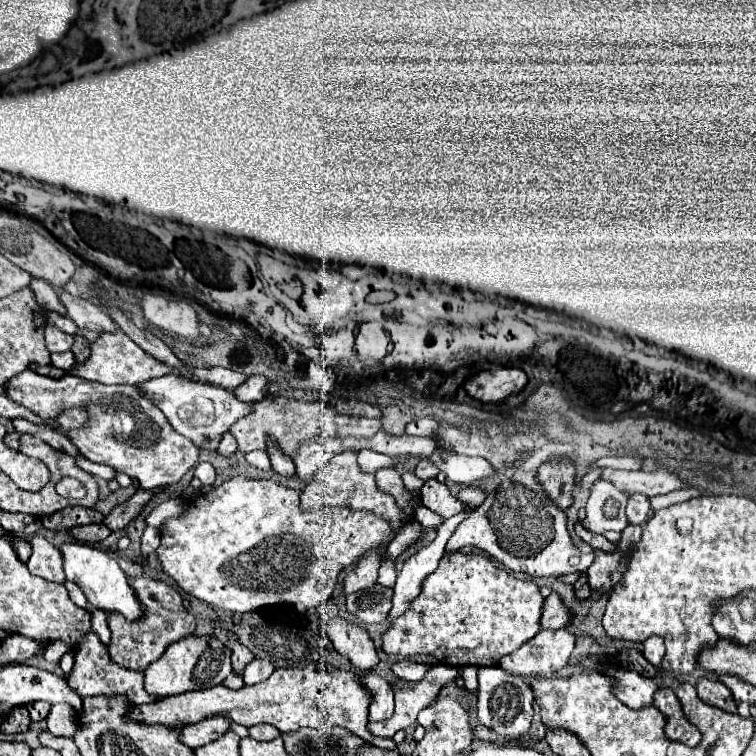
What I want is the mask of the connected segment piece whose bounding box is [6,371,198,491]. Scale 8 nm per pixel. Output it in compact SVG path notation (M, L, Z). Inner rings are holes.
M32 371L18 373L6 383L6 387L12 401L46 419L50 427L56 425L56 419L62 411L84 405L90 413L88 425L70 429L70 433L64 433L64 437L68 437L86 459L114 467L116 471L122 471L140 481L140 489L150 491L156 487L172 485L180 481L182 475L198 461L198 447L190 439L176 433L166 421L164 413L154 409L154 405L150 405L150 401L146 401L136 387L82 381L76 375L50 379Z

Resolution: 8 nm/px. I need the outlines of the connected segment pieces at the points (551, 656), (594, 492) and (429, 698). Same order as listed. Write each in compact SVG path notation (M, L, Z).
M566 629L540 631L514 655L504 656L499 666L516 675L550 675L560 671L574 649L574 635Z
M598 479L590 489L590 499L586 503L586 519L582 521L582 525L592 533L624 531L624 527L628 525L624 513L626 501L626 491L616 489L606 479Z
M434 665L422 681L418 683L408 683L398 679L394 683L394 699L396 699L396 709L394 717L378 723L370 723L370 731L378 737L392 737L396 731L406 729L410 725L416 725L416 717L422 709L430 707L440 689L456 677L456 669L448 665Z

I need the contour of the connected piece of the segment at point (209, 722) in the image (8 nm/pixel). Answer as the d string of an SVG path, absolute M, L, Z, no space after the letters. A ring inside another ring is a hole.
M208 717L202 721L190 723L182 729L182 743L186 743L192 749L206 745L218 739L222 733L226 733L230 729L230 723L232 723L230 717Z

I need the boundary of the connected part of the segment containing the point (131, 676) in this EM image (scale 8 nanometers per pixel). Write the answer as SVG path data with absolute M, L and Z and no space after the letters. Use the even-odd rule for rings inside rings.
M90 629L86 633L86 637L82 637L82 643L76 649L76 663L72 667L72 671L66 677L68 685L78 693L78 695L128 695L134 703L142 705L142 703L150 703L158 697L148 695L144 691L144 673L142 671L132 671L132 669L124 669L118 663L114 663L108 655L106 645L100 641L100 637Z

